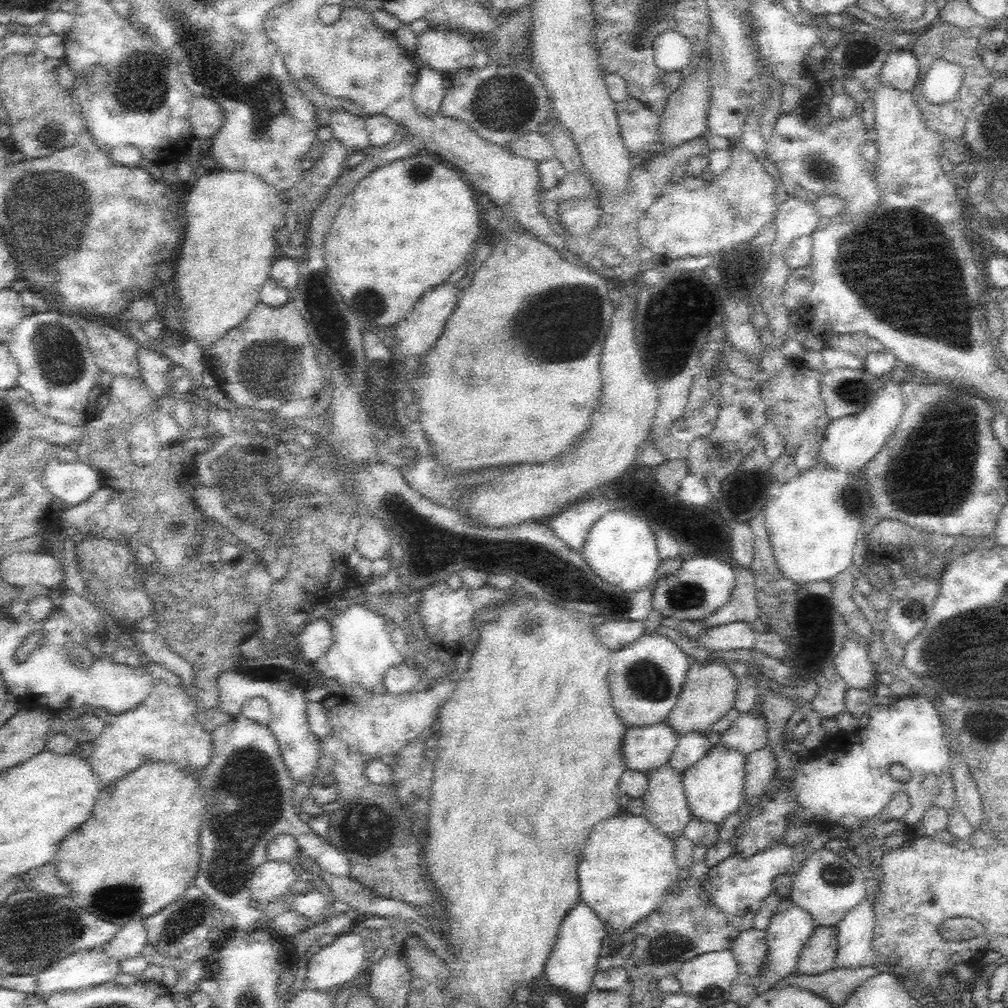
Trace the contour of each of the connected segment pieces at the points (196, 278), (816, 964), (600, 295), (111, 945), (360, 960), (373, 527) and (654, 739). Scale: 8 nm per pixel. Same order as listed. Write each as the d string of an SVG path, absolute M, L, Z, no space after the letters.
M217 169L218 172L208 171L205 175L201 176L197 182L192 186L192 189L183 194L184 199L181 200L181 212L186 210L186 236L184 236L184 242L182 242L182 248L180 248L180 256L176 257L176 294L180 298L180 304L184 308L184 326L186 326L186 334L196 342L200 344L202 350L211 347L212 344L216 344L220 338L224 337L224 334L232 331L232 328L237 328L240 324L243 324L247 316L253 311L253 308L259 304L260 292L264 284L270 279L270 272L273 263L284 256L282 249L278 245L276 240L276 232L285 228L285 210L283 206L283 200L281 198L280 191L272 187L270 184L266 184L264 179L260 178L260 175L252 174L252 172L240 171L240 170L228 170Z
M816 926L800 951L796 972L816 975L832 968L838 945L836 934L836 927Z
M492 205L486 212L486 220L490 226L494 226L503 231L503 237L498 244L491 249L486 261L471 270L474 276L472 282L463 288L462 296L448 317L443 334L432 345L432 350L428 356L422 358L422 372L418 373L418 379L414 388L414 395L418 398L420 415L418 421L430 441L430 447L434 451L434 456L438 458L440 467L450 468L452 472L468 472L468 470L480 470L480 468L496 468L496 466L506 466L506 464L522 464L522 462L532 462L532 464L544 464L552 460L554 456L562 454L570 444L576 444L576 440L588 430L590 416L598 408L600 400L600 388L602 379L600 378L600 354L608 332L612 328L612 317L615 305L610 297L609 289L606 288L606 280L594 272L588 272L586 268L579 268L570 262L564 261L561 256L562 251L542 242L532 236L528 231L517 232L516 224L506 211L499 206Z
M144 919L123 924L116 934L103 945L106 955L120 964L122 960L141 954L143 946L148 944Z
M342 933L334 942L312 955L303 988L328 990L354 980L364 969L365 950L370 947L360 933Z
M362 514L359 518L360 526L355 537L355 549L361 558L374 561L377 558L390 556L392 540L388 527L382 524L380 519L368 514Z
M666 722L626 727L622 743L626 769L650 774L656 768L668 765L679 736Z

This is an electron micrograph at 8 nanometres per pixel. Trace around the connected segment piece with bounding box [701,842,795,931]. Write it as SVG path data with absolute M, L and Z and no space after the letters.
M784 842L758 851L748 858L733 853L716 866L709 868L701 882L708 891L708 898L721 908L726 920L739 931L743 931L753 927L756 912L760 910L764 898L772 892L774 878L788 872L794 853L791 844L787 845Z

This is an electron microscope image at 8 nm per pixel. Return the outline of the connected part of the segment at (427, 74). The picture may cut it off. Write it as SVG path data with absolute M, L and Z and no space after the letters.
M424 67L419 70L412 86L412 103L424 115L435 115L444 98L444 75L442 72Z

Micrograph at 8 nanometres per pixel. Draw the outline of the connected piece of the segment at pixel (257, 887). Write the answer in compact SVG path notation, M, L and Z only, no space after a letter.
M267 860L250 878L250 898L258 906L282 900L296 880L298 875L290 862Z

